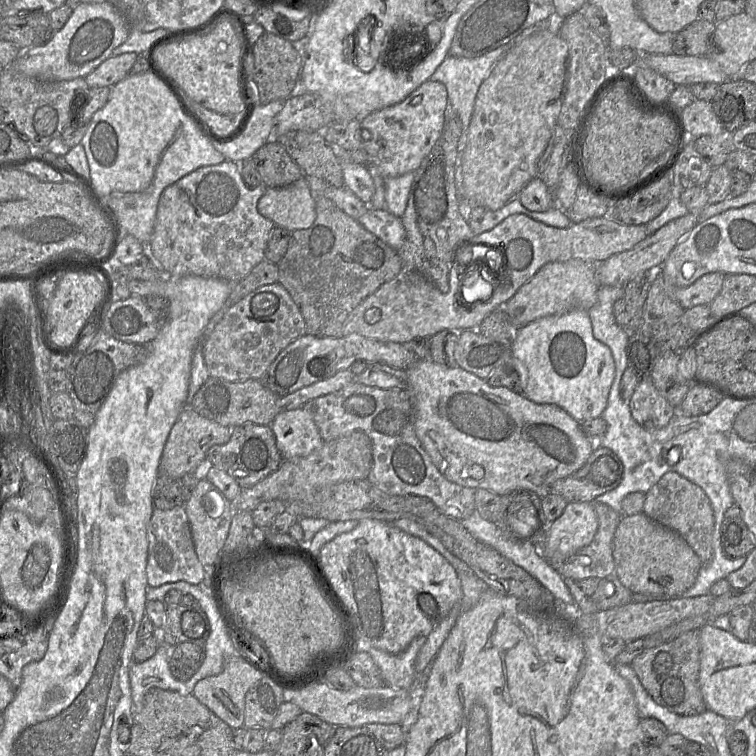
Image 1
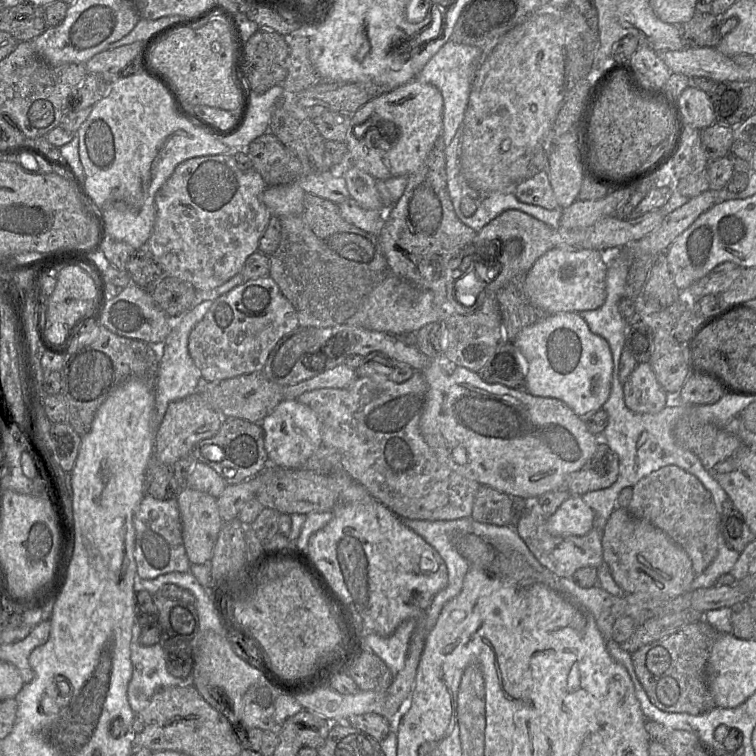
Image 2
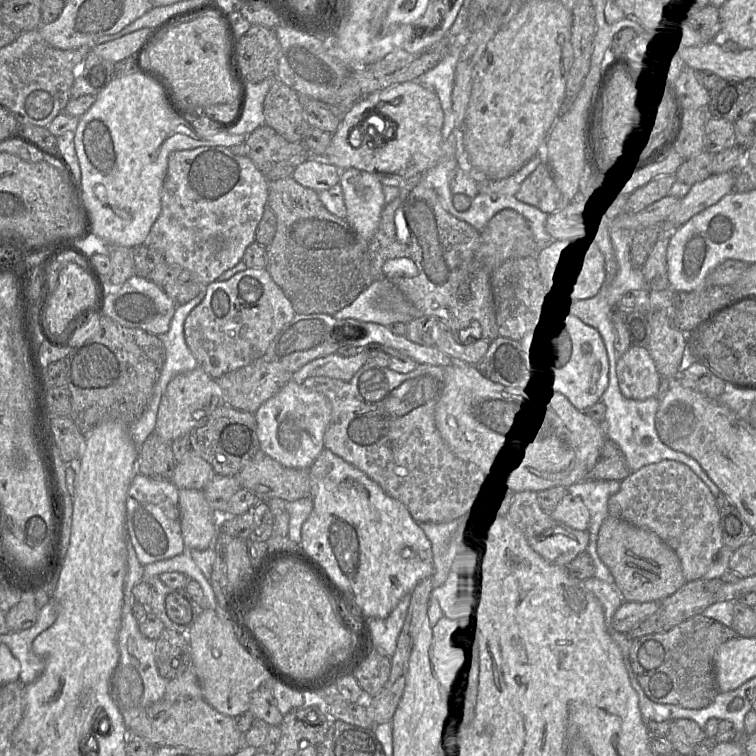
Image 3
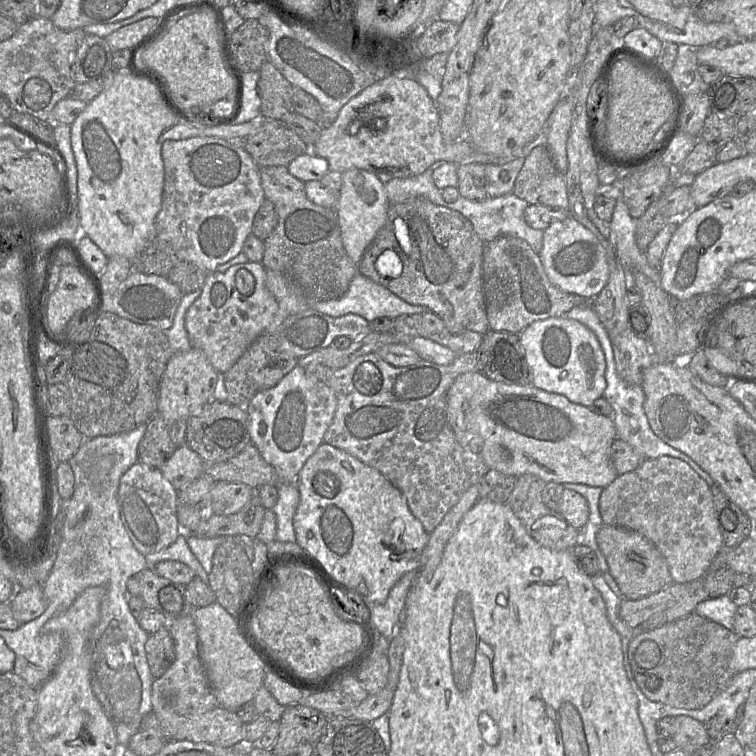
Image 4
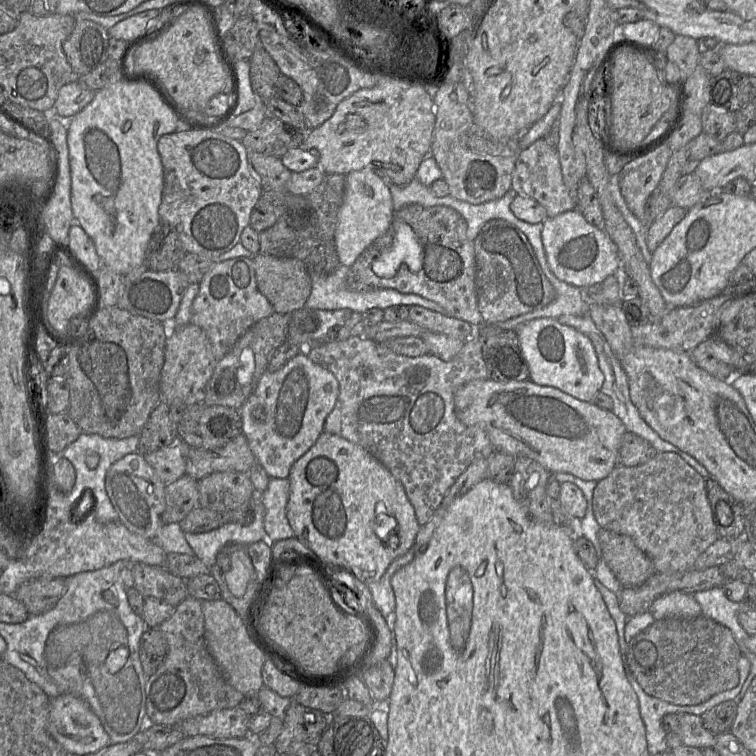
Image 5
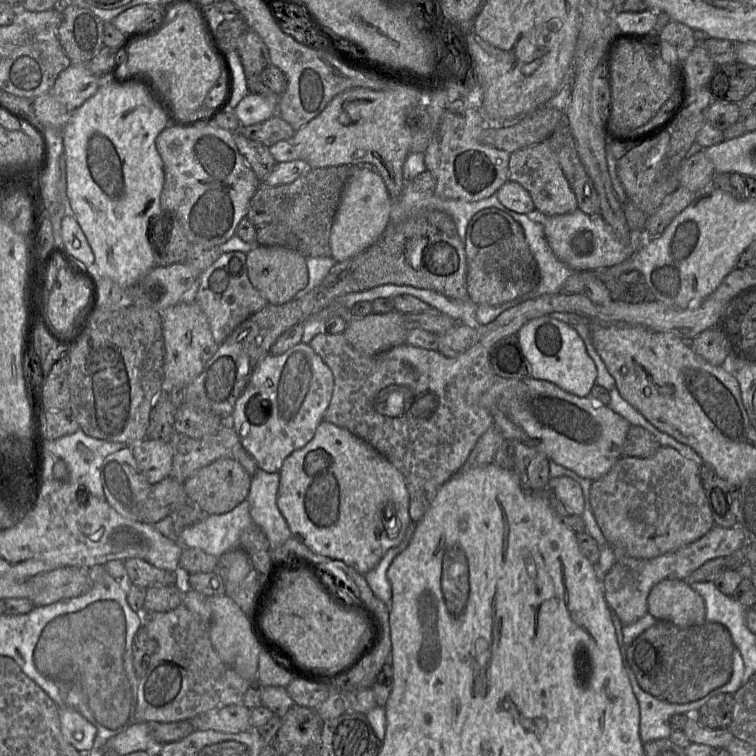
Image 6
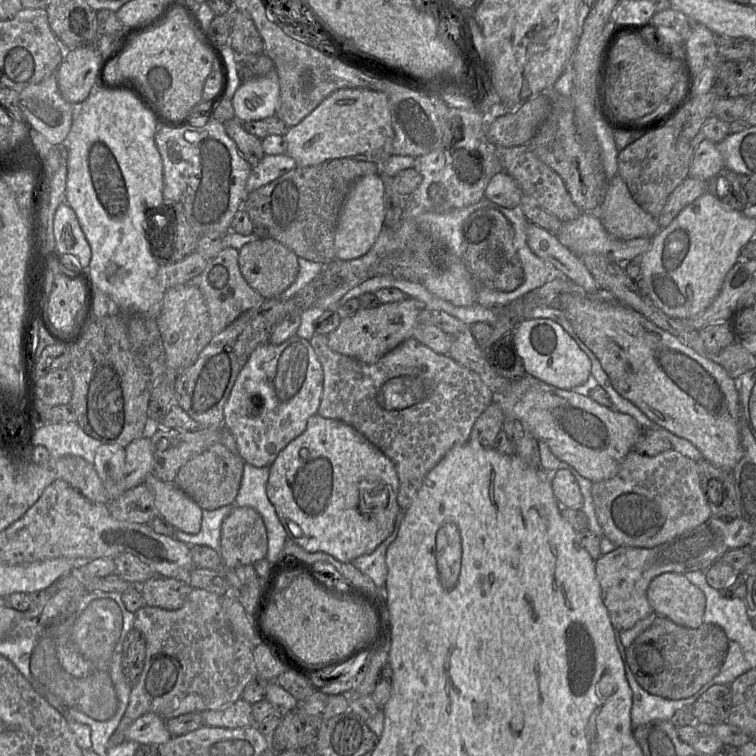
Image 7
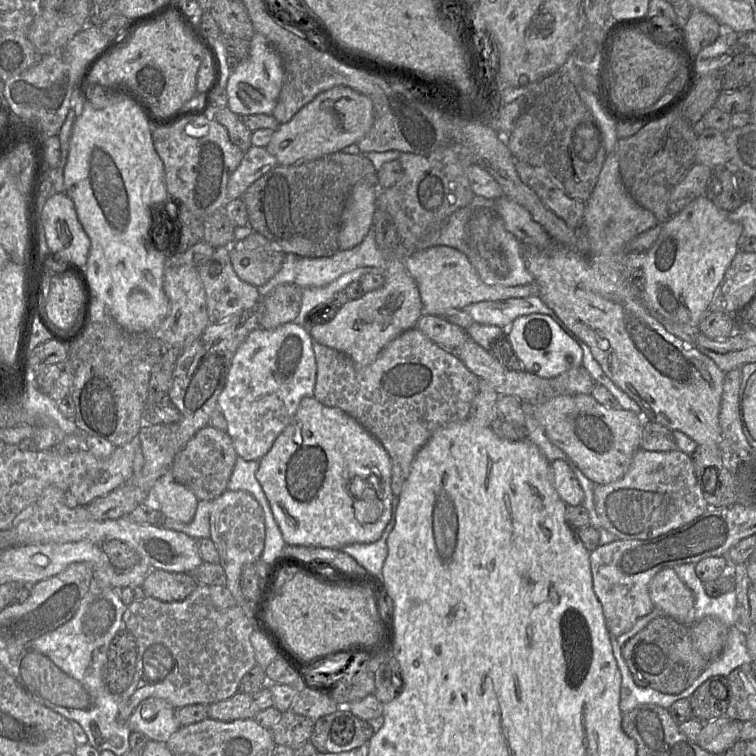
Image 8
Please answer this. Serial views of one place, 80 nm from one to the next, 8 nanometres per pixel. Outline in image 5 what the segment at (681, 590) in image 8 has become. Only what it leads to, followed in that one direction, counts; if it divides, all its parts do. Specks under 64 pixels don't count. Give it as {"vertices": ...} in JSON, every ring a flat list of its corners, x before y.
{"vertices":[[674,591,656,598,649,608,655,620,666,618,693,619,702,615,701,607,691,594]]}

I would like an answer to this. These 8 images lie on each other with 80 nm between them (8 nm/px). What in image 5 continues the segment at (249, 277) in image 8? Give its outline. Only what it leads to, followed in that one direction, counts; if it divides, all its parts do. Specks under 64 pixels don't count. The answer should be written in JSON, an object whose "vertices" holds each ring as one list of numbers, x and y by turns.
{"vertices":[[258,253,252,255,258,290,268,299,275,312,292,314,305,308,311,292,311,276,305,264,295,258,277,258]]}

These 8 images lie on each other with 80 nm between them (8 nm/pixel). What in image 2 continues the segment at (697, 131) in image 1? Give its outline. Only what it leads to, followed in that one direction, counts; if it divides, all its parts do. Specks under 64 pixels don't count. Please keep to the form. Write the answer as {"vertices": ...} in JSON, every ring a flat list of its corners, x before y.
{"vertices":[[687,87,678,100,685,125,702,130,716,122,709,95,694,87]]}

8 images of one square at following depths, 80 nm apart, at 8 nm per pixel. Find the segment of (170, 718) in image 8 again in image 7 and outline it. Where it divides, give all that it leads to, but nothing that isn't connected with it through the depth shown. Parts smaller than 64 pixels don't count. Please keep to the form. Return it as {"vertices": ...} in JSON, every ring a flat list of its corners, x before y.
{"vertices":[[155,713,140,716,125,731,125,740,157,747,165,744,170,738,166,720]]}

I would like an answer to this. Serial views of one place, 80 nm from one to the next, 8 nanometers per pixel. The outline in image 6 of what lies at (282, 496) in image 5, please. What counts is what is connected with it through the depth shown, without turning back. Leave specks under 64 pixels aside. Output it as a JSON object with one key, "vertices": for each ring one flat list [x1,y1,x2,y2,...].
{"vertices":[[259,469,251,476,247,501,253,521,259,525,269,541,270,552,292,536,286,519,277,505,279,473]]}

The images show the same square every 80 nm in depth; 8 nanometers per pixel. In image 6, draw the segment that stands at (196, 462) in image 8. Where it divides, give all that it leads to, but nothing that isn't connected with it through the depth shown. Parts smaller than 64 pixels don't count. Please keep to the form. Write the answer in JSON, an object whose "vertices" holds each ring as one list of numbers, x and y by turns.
{"vertices":[[221,458,199,469,183,482,190,501,204,514,223,514,231,511,247,499,251,485,251,476,234,458]]}

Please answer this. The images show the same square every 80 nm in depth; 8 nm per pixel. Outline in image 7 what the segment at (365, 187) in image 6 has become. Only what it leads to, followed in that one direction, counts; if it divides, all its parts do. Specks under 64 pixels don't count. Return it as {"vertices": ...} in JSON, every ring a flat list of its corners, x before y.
{"vertices":[[368,174,357,179,351,186,341,207,334,238,335,257,340,260,358,258,372,247,385,219,385,183,379,174]]}

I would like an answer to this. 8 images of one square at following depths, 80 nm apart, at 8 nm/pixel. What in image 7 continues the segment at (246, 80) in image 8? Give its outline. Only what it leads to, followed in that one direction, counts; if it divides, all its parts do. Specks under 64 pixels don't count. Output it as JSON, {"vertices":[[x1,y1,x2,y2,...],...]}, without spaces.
{"vertices":[[275,68,262,78,242,82,232,98,235,118,243,123,275,116,279,96,279,77]]}

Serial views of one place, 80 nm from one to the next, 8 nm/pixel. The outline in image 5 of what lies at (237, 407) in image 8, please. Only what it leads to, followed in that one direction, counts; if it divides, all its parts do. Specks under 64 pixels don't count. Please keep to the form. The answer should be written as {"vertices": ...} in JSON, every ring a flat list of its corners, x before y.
{"vertices":[[307,350,290,359,281,369,266,371,254,391,240,407,242,434,258,463,270,478,288,479,292,465,303,456,324,431,327,416,339,394,336,377,314,363]]}

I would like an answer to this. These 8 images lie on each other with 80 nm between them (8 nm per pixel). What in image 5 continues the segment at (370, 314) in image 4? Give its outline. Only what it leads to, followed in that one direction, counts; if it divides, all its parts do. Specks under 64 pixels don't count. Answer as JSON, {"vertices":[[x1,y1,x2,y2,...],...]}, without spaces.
{"vertices":[[339,265,332,273,324,275,311,275,311,292,306,301,305,308,320,310,349,309,357,313,364,313,370,309,384,310,391,306,422,306,432,311,445,314,445,310,437,303,416,294,405,294,394,289,382,288,367,292,356,292,347,289,346,278,348,267]]}

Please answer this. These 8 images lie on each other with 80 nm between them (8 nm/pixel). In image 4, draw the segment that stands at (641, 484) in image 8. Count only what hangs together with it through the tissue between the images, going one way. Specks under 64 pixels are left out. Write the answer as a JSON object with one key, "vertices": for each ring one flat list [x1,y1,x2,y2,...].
{"vertices":[[661,456,647,459,634,471,618,475,603,489,599,511,603,524,631,529,649,539,664,556,676,583,704,577,710,571,713,560,724,549,710,487,686,462,678,458]]}

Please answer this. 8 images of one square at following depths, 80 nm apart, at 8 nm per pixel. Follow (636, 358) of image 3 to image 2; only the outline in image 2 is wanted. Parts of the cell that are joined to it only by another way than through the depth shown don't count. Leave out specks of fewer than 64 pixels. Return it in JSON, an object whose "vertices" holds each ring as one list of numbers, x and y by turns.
{"vertices":[[649,362,637,364,623,384,623,394,626,406,638,414,657,414,670,404]]}

